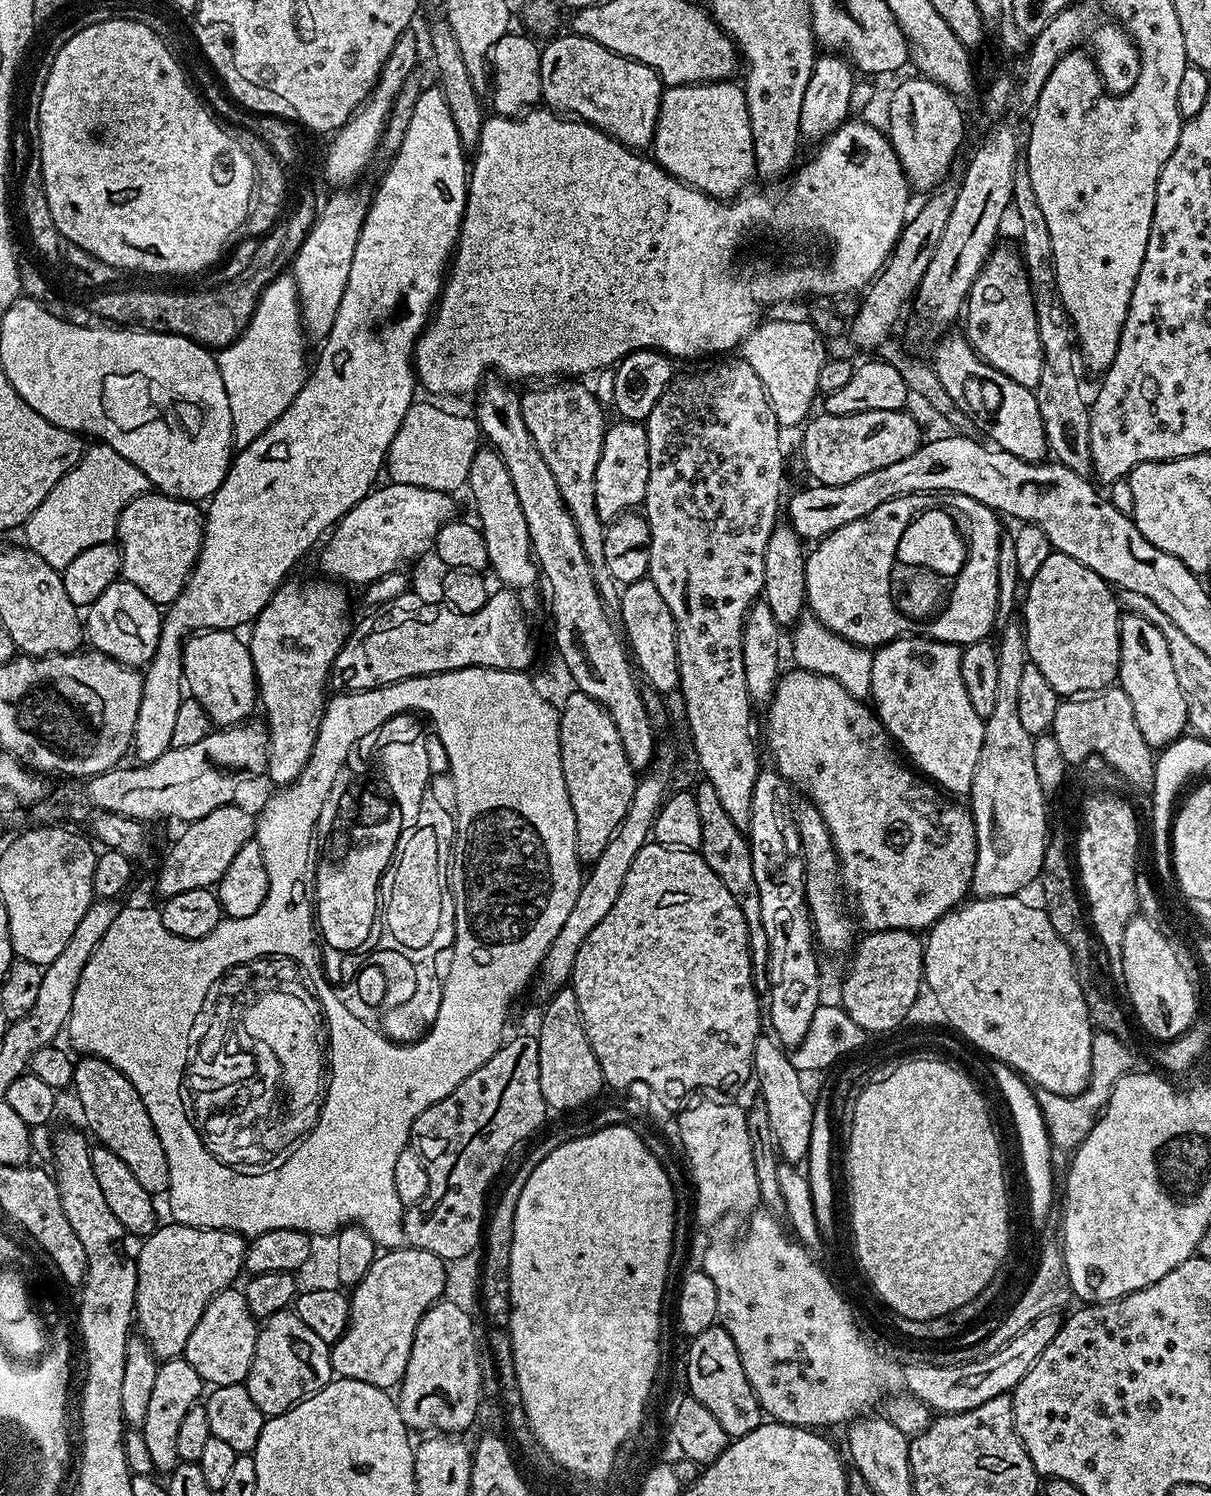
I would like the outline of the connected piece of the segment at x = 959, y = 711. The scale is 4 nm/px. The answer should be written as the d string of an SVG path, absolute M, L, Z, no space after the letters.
M899 636L897 640L875 649L872 661L874 674L870 700L899 751L907 757L915 771L931 780L937 788L956 798L967 797L971 793L974 770L982 754L985 717L974 710L966 694L966 685L962 682L961 645L931 640L929 636Z

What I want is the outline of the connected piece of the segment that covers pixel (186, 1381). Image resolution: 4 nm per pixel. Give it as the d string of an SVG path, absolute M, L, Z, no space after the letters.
M183 1358L165 1360L158 1367L158 1378L154 1378L154 1391L150 1398L150 1406L146 1409L146 1422L142 1429L142 1438L146 1442L146 1450L150 1450L150 1462L154 1462L156 1472L167 1474L176 1469L178 1463L178 1430L182 1426L182 1418L190 1414L190 1410L205 1395L204 1380Z

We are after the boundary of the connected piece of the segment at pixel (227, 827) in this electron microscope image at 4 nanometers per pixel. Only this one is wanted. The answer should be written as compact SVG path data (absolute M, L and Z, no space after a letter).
M233 804L219 807L205 818L191 821L162 860L156 878L156 890L161 899L168 899L184 890L209 888L219 884L234 856L256 833L255 815Z

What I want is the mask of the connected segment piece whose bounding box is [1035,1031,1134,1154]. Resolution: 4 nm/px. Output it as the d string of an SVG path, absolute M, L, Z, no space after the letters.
M1097 1031L1092 1038L1092 1057L1090 1058L1090 1082L1086 1090L1077 1096L1054 1094L1050 1090L1035 1089L1038 1106L1042 1118L1045 1119L1053 1149L1060 1148L1065 1154L1071 1153L1090 1134L1092 1127L1100 1119L1104 1108L1110 1102L1110 1094L1114 1094L1114 1086L1126 1073L1133 1071L1132 1052L1124 1045L1125 1041L1109 1032Z

